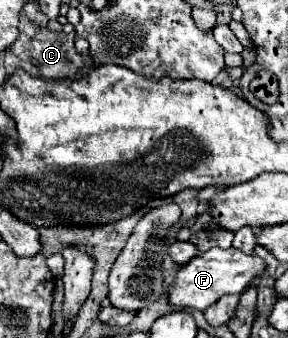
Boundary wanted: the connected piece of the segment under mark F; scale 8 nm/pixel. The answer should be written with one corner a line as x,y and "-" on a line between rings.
210,248
204,254
198,254
196,258
192,258
186,266
180,268
176,282
170,286
170,304
178,306
178,308
196,308
196,310
206,310
208,306
212,306
218,298
222,298
224,294
240,294
252,280
256,280
264,270
266,270
266,262
256,254
244,254
242,250
236,248

